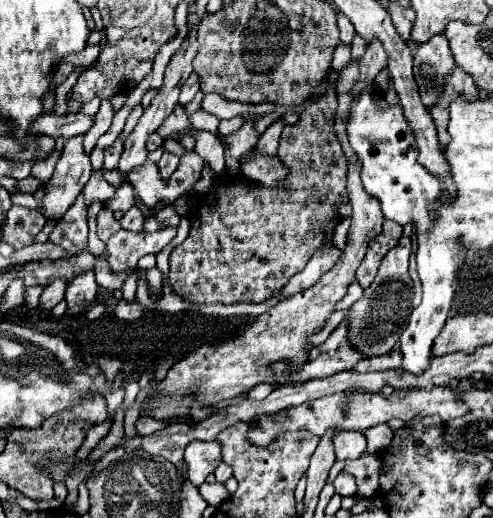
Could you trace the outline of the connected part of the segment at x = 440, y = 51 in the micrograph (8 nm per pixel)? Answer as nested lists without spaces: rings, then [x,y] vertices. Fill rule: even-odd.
[[[437,35],[431,43],[421,45],[421,53],[413,57],[413,73],[419,87],[421,101],[427,109],[435,107],[443,91],[443,81],[457,67],[449,41],[445,35]]]

